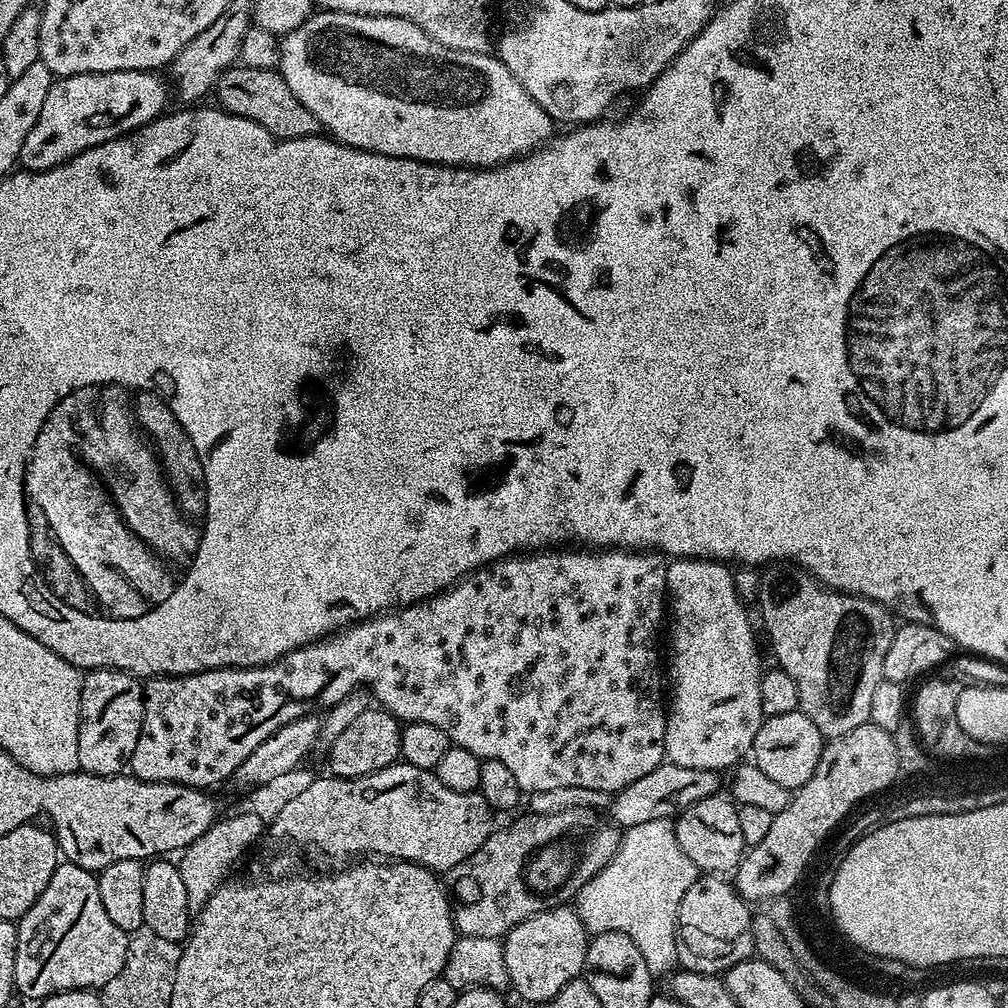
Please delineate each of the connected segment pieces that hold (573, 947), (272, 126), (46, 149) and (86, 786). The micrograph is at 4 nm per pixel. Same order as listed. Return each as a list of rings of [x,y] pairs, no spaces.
[[[575,907],[551,908],[526,918],[526,922],[511,928],[502,940],[511,991],[529,1000],[532,1006],[554,998],[562,986],[583,973],[589,939],[590,933]]]
[[[233,66],[216,79],[214,96],[217,96],[219,107],[225,112],[233,112],[247,120],[258,122],[266,131],[278,140],[293,140],[317,135],[321,131],[318,118],[294,98],[294,90],[286,86],[279,71],[270,68],[249,68]]]
[[[138,70],[91,72],[90,74],[61,76],[53,79],[38,120],[22,144],[19,163],[29,172],[50,170],[94,146],[102,146],[102,142],[110,142],[114,138],[125,136],[126,133],[133,132],[136,128],[154,122],[158,117],[165,115],[166,109],[169,107],[167,104],[170,88],[166,80],[165,84],[160,74],[152,70],[147,72]]]
[[[74,771],[62,774],[62,786],[50,786],[41,783],[40,804],[48,808],[52,815],[51,831],[56,840],[68,844],[68,852],[63,859],[69,864],[77,864],[93,874],[99,874],[106,866],[123,860],[151,861],[164,858],[168,852],[179,853],[204,840],[204,835],[218,819],[216,804],[207,791],[199,788],[187,788],[181,784],[162,784],[138,780],[131,774],[119,776],[91,776],[89,772]]]

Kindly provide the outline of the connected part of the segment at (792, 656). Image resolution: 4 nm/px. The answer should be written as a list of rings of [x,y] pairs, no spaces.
[[[776,562],[760,572],[759,604],[760,620],[764,623],[765,630],[768,631],[768,640],[772,643],[773,654],[776,655],[775,663],[786,674],[790,674],[790,678],[794,678],[794,686],[798,686],[799,711],[804,712],[806,718],[810,718],[810,722],[814,722],[814,726],[818,726],[818,730],[825,738],[850,734],[850,730],[869,723],[870,702],[874,699],[874,689],[878,686],[878,682],[884,679],[882,662],[886,662],[886,650],[890,650],[890,642],[894,642],[894,634],[898,627],[893,613],[873,600],[867,600],[861,596],[852,596],[849,592],[834,592],[831,588],[825,588],[816,577],[804,571],[803,568],[797,568],[791,562]]]

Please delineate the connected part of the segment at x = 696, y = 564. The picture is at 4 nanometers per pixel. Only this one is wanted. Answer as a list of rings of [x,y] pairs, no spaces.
[[[673,559],[666,570],[666,600],[670,605],[670,624],[672,620],[672,684],[670,680],[664,755],[678,766],[731,769],[751,753],[754,738],[766,719],[758,694],[762,675],[760,652],[744,609],[745,601],[734,590],[733,569],[719,560]]]

